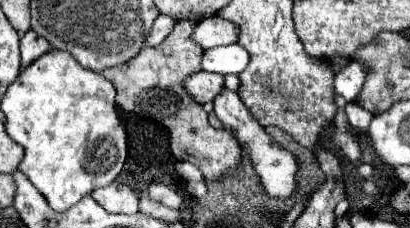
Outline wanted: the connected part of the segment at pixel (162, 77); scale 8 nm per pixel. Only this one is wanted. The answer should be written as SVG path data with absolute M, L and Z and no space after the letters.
M180 20L162 44L146 46L134 60L104 70L102 76L114 84L122 110L150 116L170 130L170 150L178 162L198 166L206 180L224 180L226 172L240 168L242 148L230 132L212 128L202 104L184 92L184 78L202 70L200 56L204 56L204 48L192 40L192 28L196 22Z

